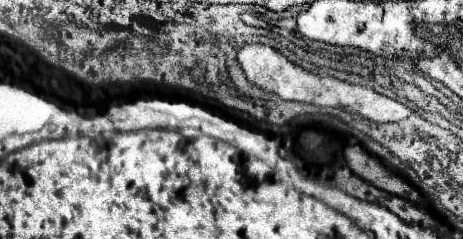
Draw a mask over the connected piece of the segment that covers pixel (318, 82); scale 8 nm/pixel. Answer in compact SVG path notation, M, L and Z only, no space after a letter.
M245 45L237 53L237 61L251 83L255 83L257 87L261 87L265 91L279 95L285 101L301 101L301 103L313 103L313 105L321 105L321 107L341 107L341 109L359 113L377 123L391 123L391 121L405 119L403 103L399 103L391 97L385 97L369 87L351 85L351 83L339 81L335 77L313 75L313 73L301 69L299 65L293 65L291 61L287 61L279 51L275 51L269 45Z

